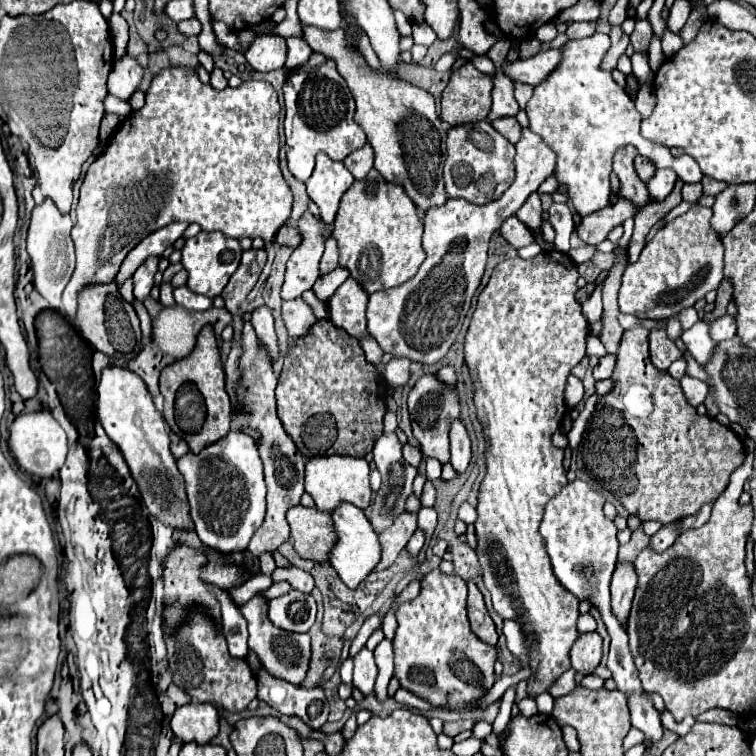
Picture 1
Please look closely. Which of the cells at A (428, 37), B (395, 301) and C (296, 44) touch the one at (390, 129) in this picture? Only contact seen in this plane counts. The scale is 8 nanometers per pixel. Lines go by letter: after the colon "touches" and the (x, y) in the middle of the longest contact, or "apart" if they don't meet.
A: apart
B: touches (437, 205)
C: touches (308, 45)

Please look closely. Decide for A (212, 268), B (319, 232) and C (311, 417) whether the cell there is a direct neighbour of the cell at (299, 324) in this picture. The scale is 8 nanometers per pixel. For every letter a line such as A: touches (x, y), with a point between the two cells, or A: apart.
A: apart
B: touches (292, 298)
C: touches (307, 333)

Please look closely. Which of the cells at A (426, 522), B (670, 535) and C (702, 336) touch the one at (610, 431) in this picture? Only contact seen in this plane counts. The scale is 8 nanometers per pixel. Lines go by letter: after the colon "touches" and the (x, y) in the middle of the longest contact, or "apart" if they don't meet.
A: apart
B: touches (671, 522)
C: apart

